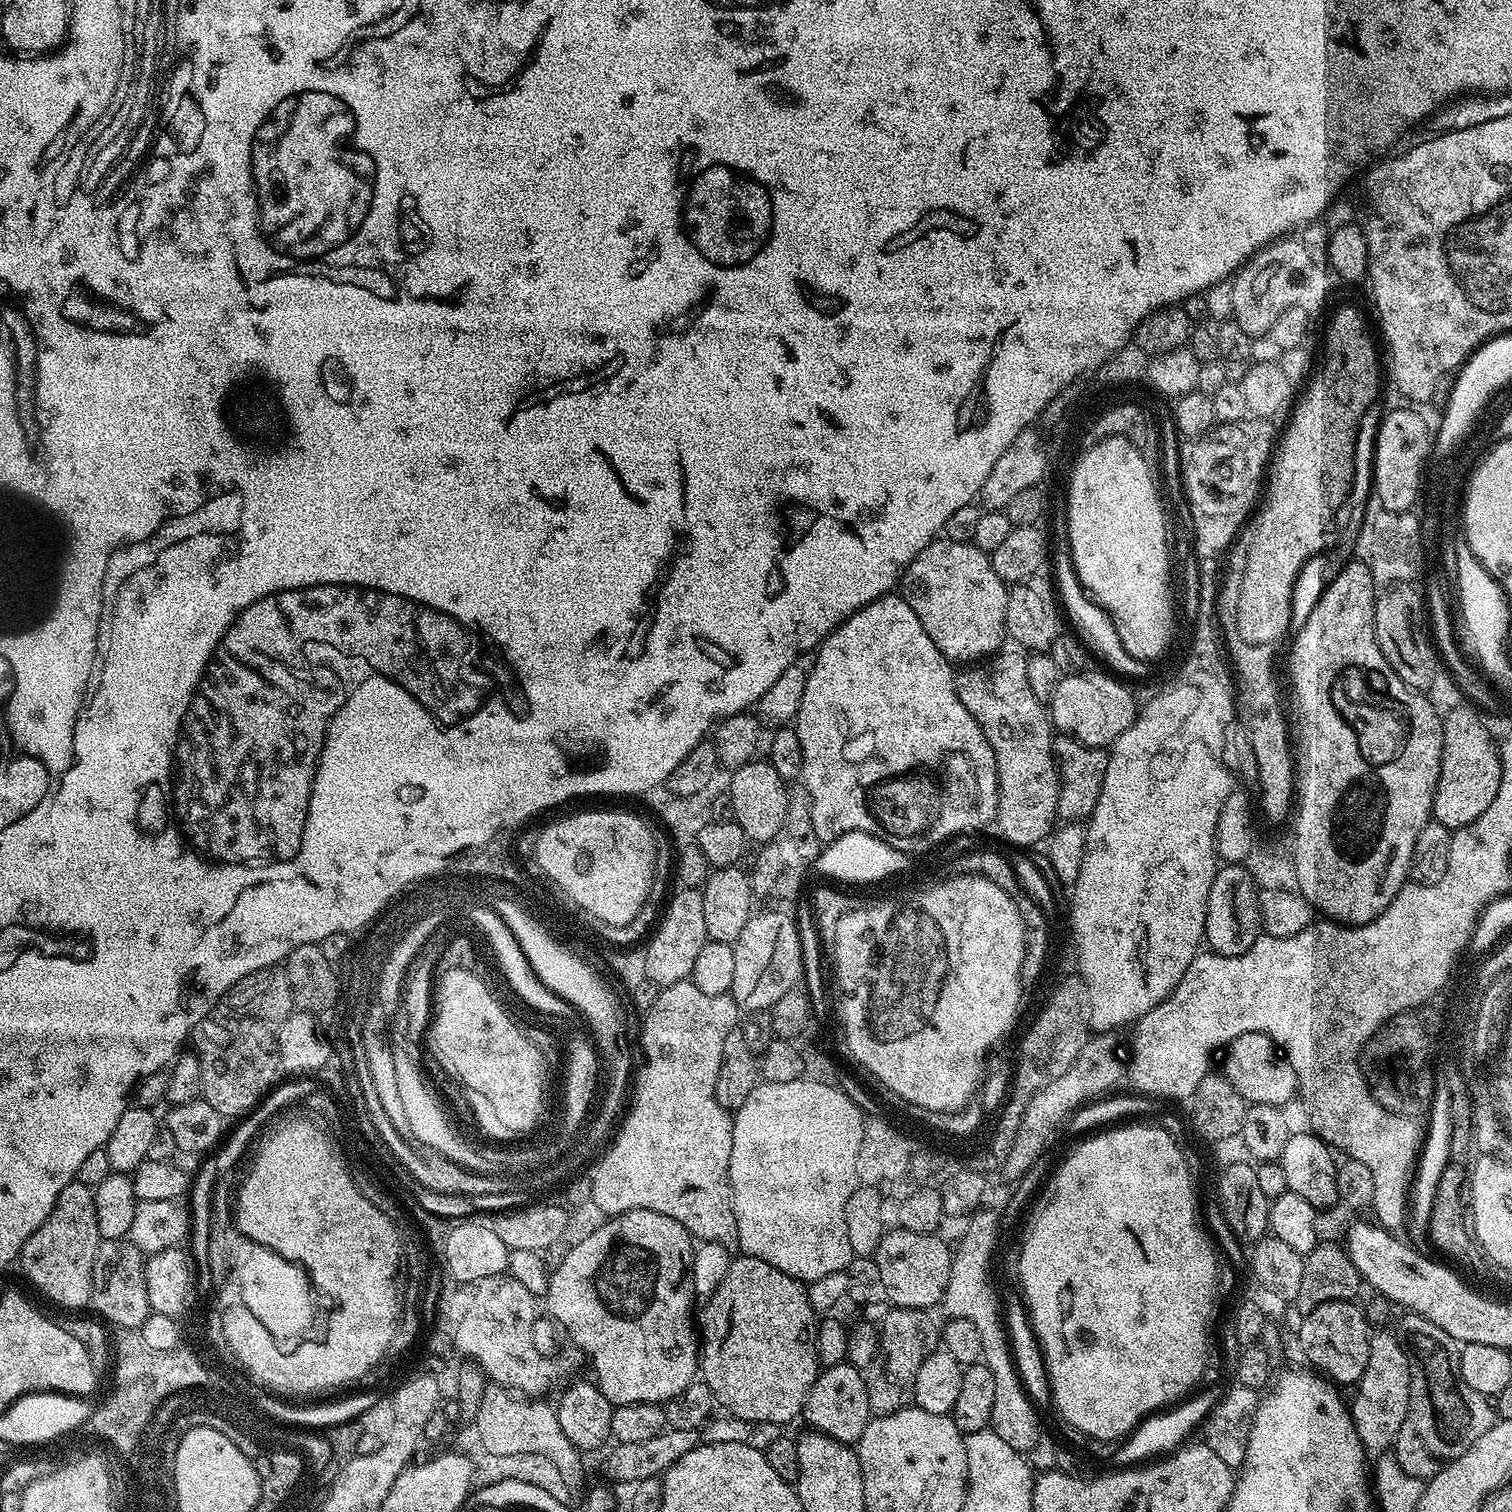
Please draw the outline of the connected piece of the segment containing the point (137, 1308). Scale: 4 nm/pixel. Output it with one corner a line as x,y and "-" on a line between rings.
126,1238
100,1241
98,1254
94,1254
90,1308
97,1312
93,1313
101,1321
107,1322
109,1325
112,1323
117,1329
139,1330
150,1311
145,1267
145,1253
140,1252
138,1246
134,1246

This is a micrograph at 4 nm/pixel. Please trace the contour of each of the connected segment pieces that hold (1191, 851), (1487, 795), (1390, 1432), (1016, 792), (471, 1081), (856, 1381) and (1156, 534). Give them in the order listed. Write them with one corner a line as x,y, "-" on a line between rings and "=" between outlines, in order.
1129,726
1116,739
1116,743
1111,745
1106,778
1102,778
1102,794
1098,794
1098,802
1086,821
1086,850
1076,888
1076,937
1082,946
1084,972
1090,977
1092,984
1093,1026
1100,1034
1111,1033
1111,1028
1120,1028
1123,1024
1135,1025
1137,1020
1154,1010
1154,1006
1158,1006
1176,989
1178,982
1182,982
1182,974
1186,974
1190,962
1194,962
1194,958
1201,955
1202,945
1205,943
1204,927
1210,886
1214,886
1218,867
1216,827
1222,806
1232,793
1228,789
1228,776
1224,776
1224,772
1220,772
1220,768
1216,768
1216,764
1212,764
1212,760
1208,760
1204,752
1196,752
1192,760
1180,760
1180,756
1172,756
1172,760
1156,760
1156,752
1136,752
1136,732
1140,732
1140,728
=
1470,707
1468,710
1453,710
1442,720
1444,745
1440,759
1440,777
1432,799
1432,816
1438,822
1442,822
1442,826
1453,830
1474,822
1484,814
1485,805
1494,802
1493,792
1496,790
1496,783
1502,782
1501,753
1492,746
1492,733
1487,730
1485,717
1480,717
1476,712
1475,707
=
1391,1331
1380,1332
1370,1339
1370,1358
1366,1370
1355,1385
1356,1397
1350,1400
1352,1421
1368,1454
1389,1451
1395,1445
1398,1430
1406,1418
1410,1402
1410,1362
1408,1353
=
1001,650
991,658
985,659
983,662
973,663
971,666
964,668
955,673
956,677
956,693
958,698
962,698
962,706
966,706
966,710
970,710
970,714
974,714
974,718
978,722
978,726
982,726
982,734
986,734
986,742
990,742
990,746
994,750
994,758
996,759
996,802
994,811
996,811
996,824
1000,827
1000,832
1014,846
1024,846
1020,844
1036,844
1047,841
1048,837
1054,831
1054,825
1057,823
1058,817
1058,790
1060,789
1060,774
1056,762
1056,754
1054,751
1054,725
1050,719
1050,712
1045,705
1038,702
1038,698
1034,698
1034,690
1030,690
1030,678
1026,678
1026,666
1028,665
1028,656
1023,651
1007,652
=
445,967
439,973
438,979
434,984
434,1015
431,1017
430,1023
426,1029
426,1040
428,1038
428,1048
432,1051
432,1056
469,1092
468,1100
472,1103
472,1112
476,1115
476,1120
480,1123
480,1128
484,1132
489,1132
492,1138
505,1138
516,1132
516,1128
528,1128
532,1124
532,1120
536,1120
536,1111
540,1108
540,1056
537,1056
536,1048
526,1046
524,1040
520,1040
516,1036
515,1030
510,1030
508,1018
505,1018
504,1012
500,1012
500,1001
497,993
492,993
482,981
475,971
466,969
=
847,1362
823,1369
804,1403
803,1419
808,1419
813,1429
824,1432
843,1444
855,1445
866,1430
872,1411
866,1398
864,1372
=
1108,440
1101,442
1100,448
1090,450
1078,466
1076,481
1070,484
1070,510
1066,514
1068,520
1068,533
1066,539
1068,547
1072,549
1072,562
1076,565
1076,574
1080,577
1080,583
1094,597
1097,604
1112,617
1118,630
1118,638
1122,638
1122,646
1126,648
1134,658
1137,656
1155,656
1158,649
1164,646
1166,640
1166,625
1169,624
1169,615
1166,610
1166,596
1170,592
1168,586
1168,539
1170,533
1158,524
1158,509
1156,509
1156,492
1152,491
1148,484
1148,472
1146,466
1140,464
1140,458
1135,457
1132,448
1124,445
1124,441

